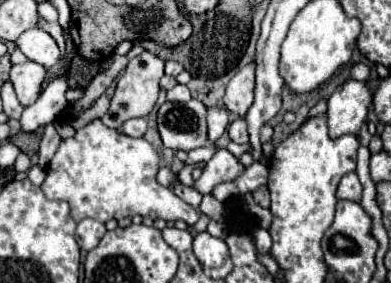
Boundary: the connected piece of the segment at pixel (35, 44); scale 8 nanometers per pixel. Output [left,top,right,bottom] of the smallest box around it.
[16,28,60,68]

